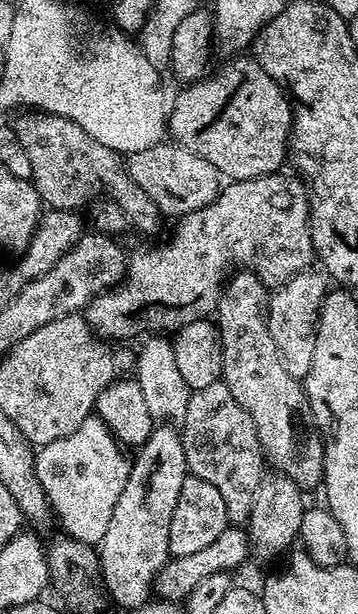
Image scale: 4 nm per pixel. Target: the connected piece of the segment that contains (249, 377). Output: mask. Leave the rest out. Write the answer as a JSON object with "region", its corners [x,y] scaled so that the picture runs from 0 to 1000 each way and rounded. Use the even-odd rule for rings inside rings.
{"region":[[[670,438],[640,453],[631,466],[623,469],[620,479],[609,487],[609,498],[601,502],[598,511],[601,524],[609,528],[615,541],[615,560],[626,570],[626,607],[620,621],[642,634],[642,640],[654,640],[654,647],[668,653],[682,666],[698,673],[715,697],[721,699],[721,713],[726,715],[726,728],[737,735],[737,746],[751,756],[760,754],[779,772],[793,774],[802,780],[816,780],[841,796],[863,796],[897,785],[905,777],[905,710],[891,695],[883,692],[883,674],[872,671],[872,661],[860,651],[860,643],[849,637],[849,625],[841,619],[827,617],[799,601],[791,585],[782,581],[782,570],[777,562],[765,562],[765,549],[754,549],[754,536],[749,534],[749,502],[754,495],[754,474],[735,454],[701,438]]]}

